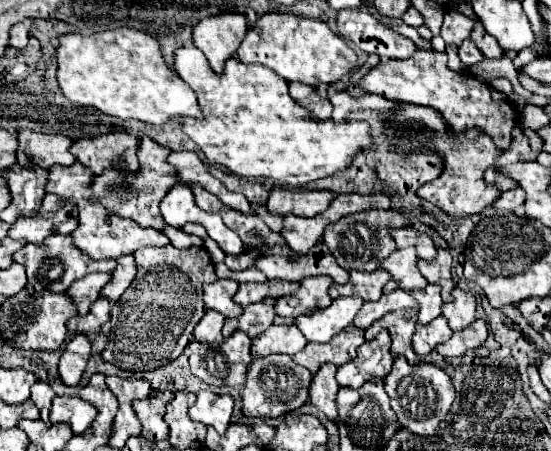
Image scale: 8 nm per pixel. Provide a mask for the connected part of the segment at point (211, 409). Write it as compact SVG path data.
M202 390L198 392L196 404L190 408L190 418L194 422L212 426L214 430L218 430L218 434L222 434L222 430L226 430L230 424L232 408L234 408L232 396L226 396L226 394L220 396L210 390Z

